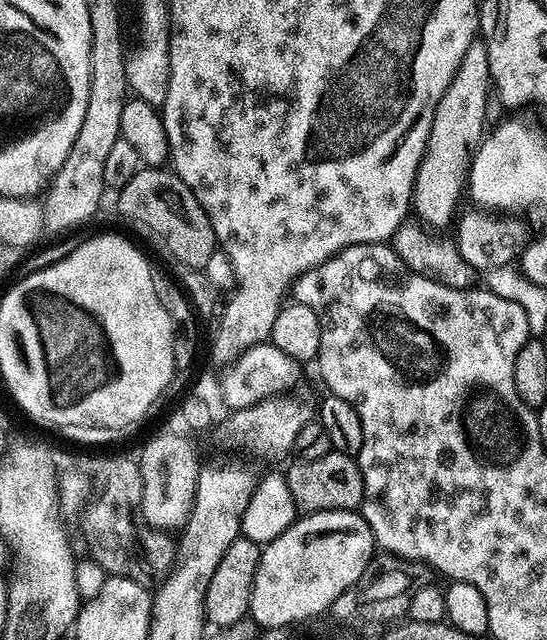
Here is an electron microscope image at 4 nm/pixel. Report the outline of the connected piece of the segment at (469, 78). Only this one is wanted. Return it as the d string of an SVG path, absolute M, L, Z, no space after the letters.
M475 39L461 58L452 81L436 107L432 129L426 140L426 151L418 167L417 180L414 182L412 205L415 214L418 213L424 219L422 221L429 226L446 224L452 217L461 189L463 192L469 162L486 131L484 125L488 93L491 94L492 91L490 77L487 47L483 40Z

